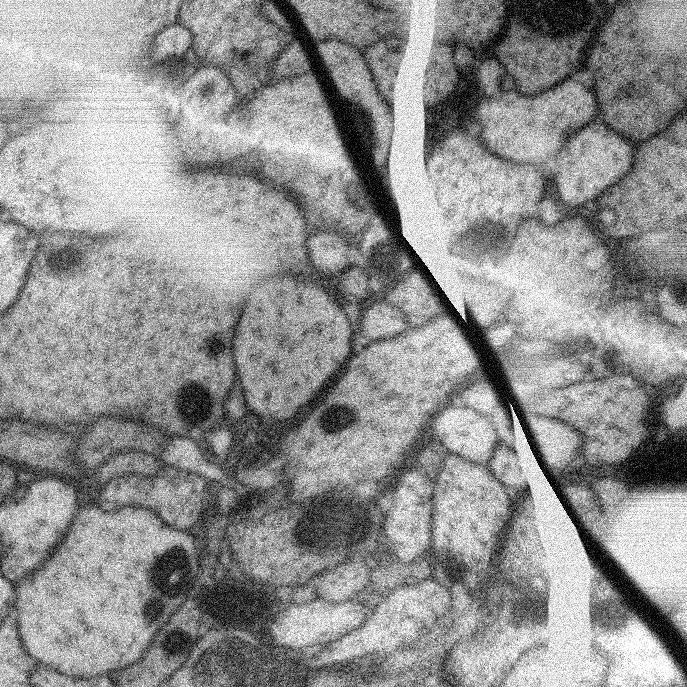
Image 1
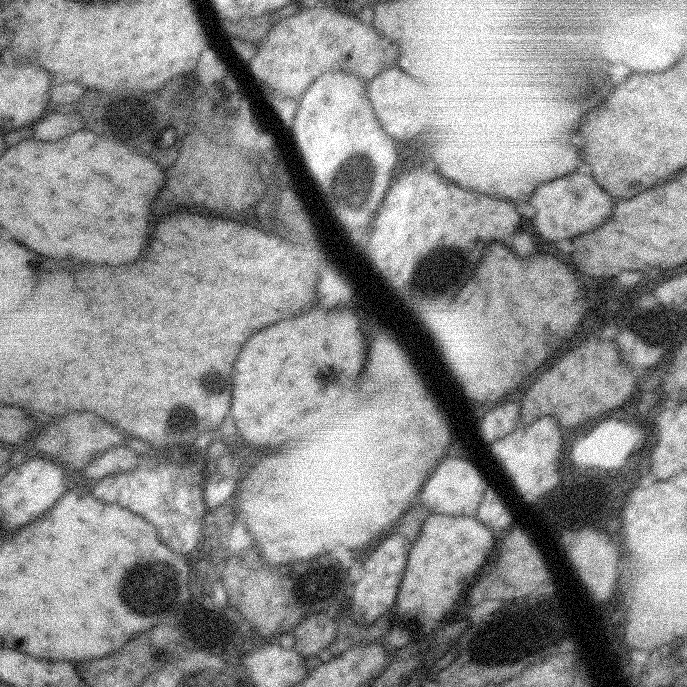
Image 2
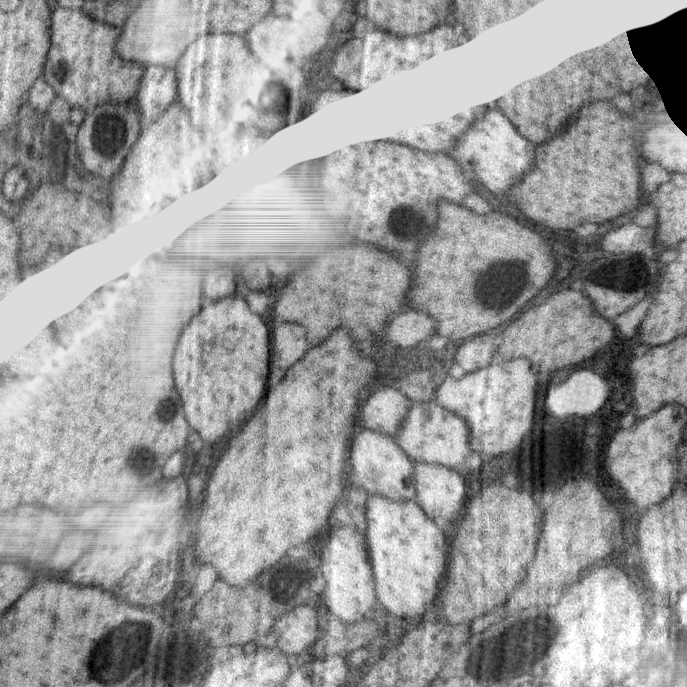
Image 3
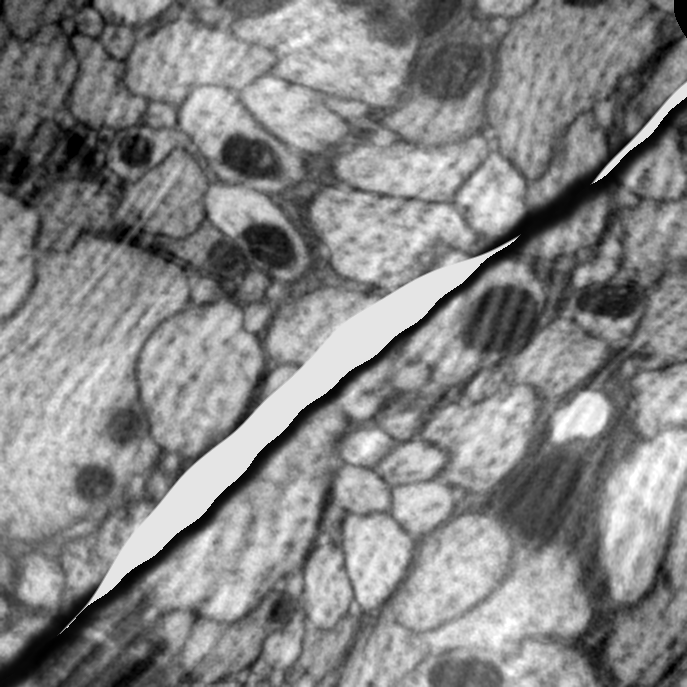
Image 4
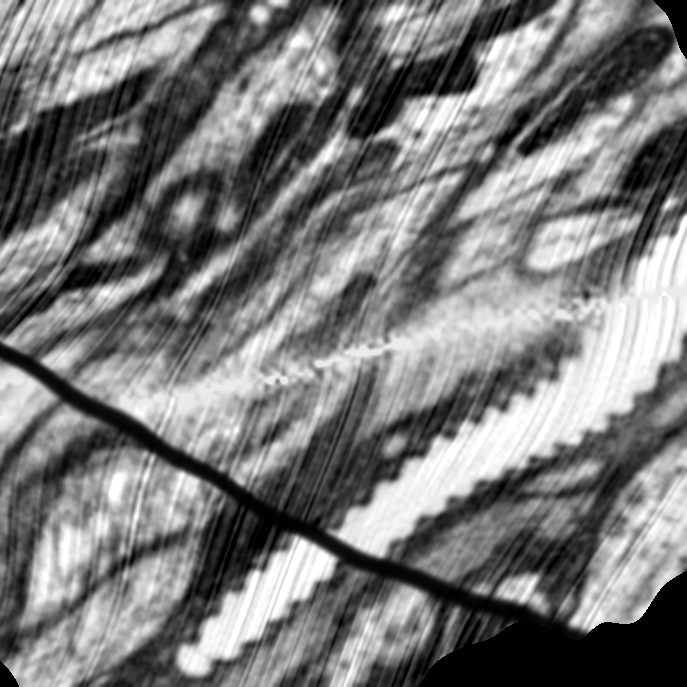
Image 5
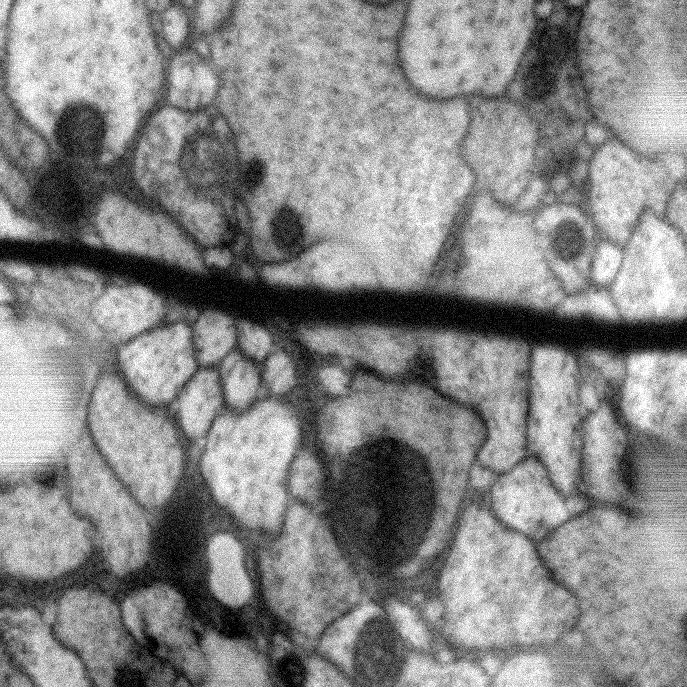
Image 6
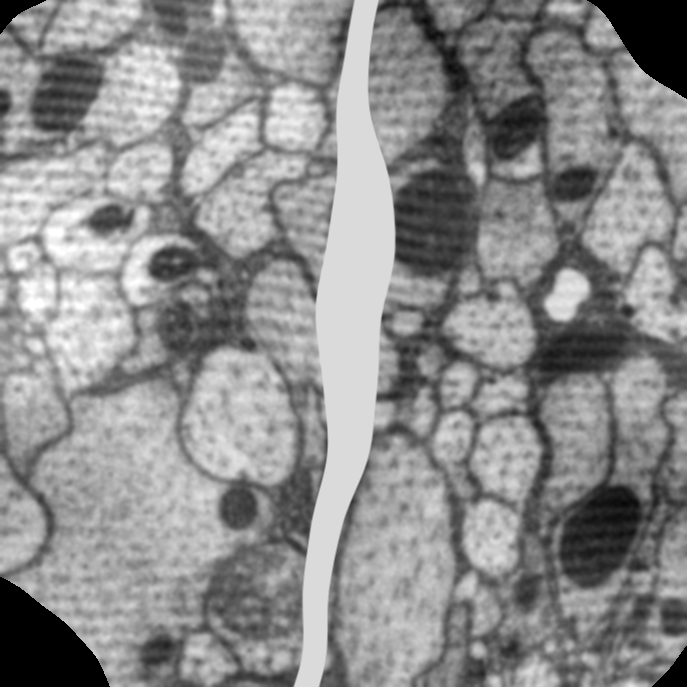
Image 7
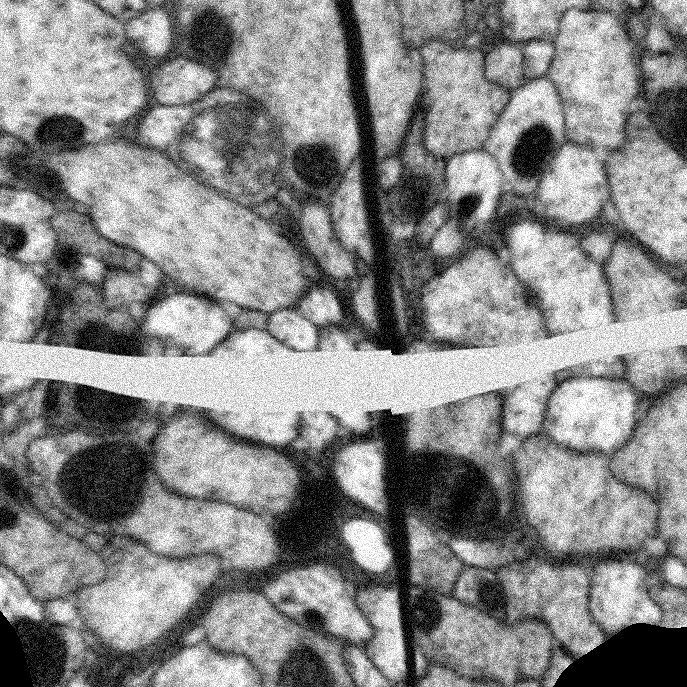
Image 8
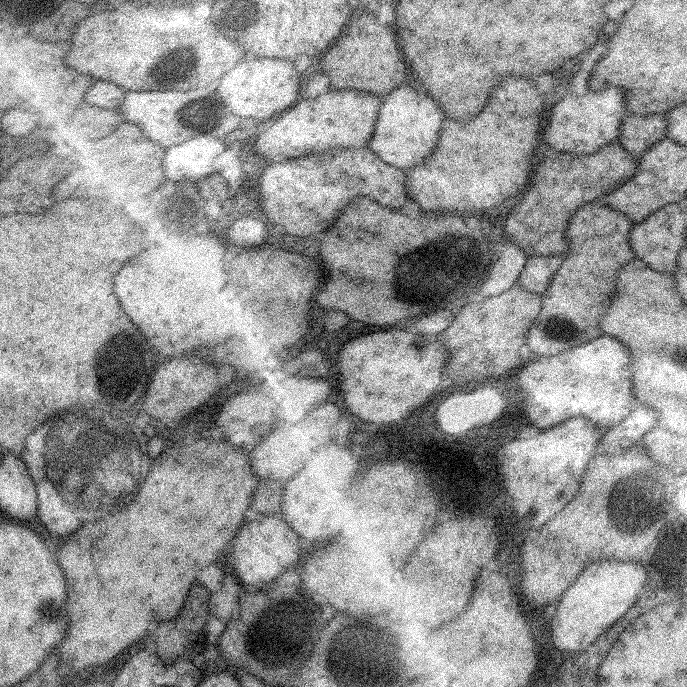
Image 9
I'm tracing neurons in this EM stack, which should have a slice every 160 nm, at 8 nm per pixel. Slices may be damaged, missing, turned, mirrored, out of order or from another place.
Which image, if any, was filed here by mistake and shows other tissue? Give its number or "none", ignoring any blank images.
5

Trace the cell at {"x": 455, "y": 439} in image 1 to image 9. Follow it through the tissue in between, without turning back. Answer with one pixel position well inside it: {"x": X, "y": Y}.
{"x": 277, "y": 458}

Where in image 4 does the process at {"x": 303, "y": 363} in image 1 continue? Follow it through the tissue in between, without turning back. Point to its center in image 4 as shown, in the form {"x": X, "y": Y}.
{"x": 200, "y": 370}

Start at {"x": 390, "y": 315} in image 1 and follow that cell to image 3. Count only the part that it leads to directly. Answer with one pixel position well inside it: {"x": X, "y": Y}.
{"x": 291, "y": 342}

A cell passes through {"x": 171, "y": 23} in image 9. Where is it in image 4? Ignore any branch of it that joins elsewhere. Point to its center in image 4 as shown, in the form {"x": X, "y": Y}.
{"x": 168, "y": 65}

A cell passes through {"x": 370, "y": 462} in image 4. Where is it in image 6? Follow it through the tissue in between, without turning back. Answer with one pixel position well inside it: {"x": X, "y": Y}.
{"x": 253, "y": 339}

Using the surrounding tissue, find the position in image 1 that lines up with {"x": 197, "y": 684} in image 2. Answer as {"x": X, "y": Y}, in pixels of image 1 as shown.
{"x": 203, "y": 659}

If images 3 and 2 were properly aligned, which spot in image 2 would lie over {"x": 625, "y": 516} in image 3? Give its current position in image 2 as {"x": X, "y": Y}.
{"x": 605, "y": 577}

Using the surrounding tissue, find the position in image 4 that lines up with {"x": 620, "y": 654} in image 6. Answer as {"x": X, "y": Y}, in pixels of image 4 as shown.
{"x": 600, "y": 64}

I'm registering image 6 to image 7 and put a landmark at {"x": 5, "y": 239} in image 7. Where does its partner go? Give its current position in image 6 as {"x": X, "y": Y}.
{"x": 633, "y": 232}

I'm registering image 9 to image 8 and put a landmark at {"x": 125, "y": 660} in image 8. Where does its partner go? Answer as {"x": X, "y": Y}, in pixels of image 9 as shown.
{"x": 552, "y": 667}

